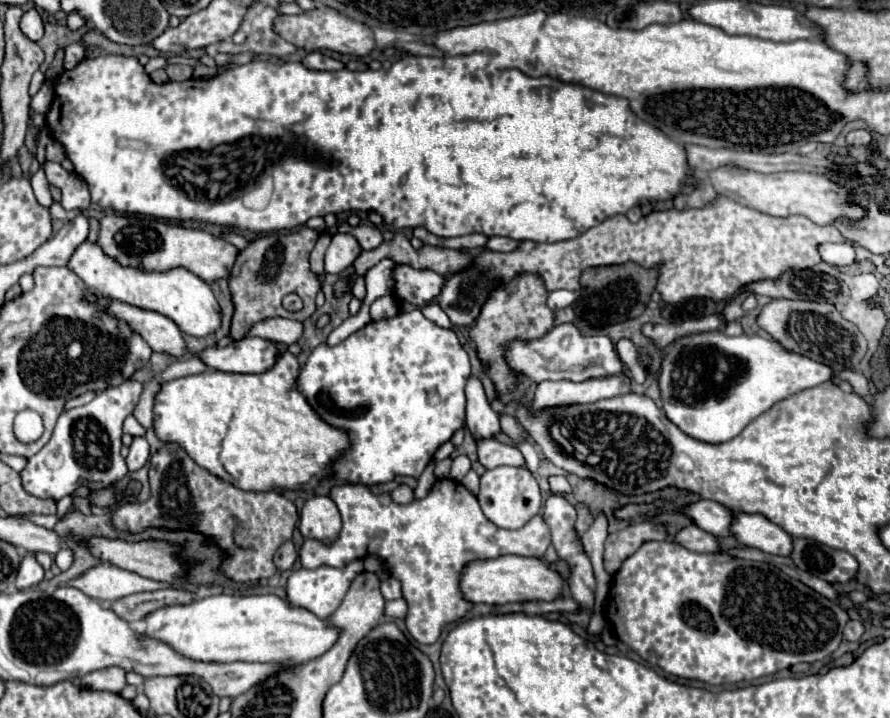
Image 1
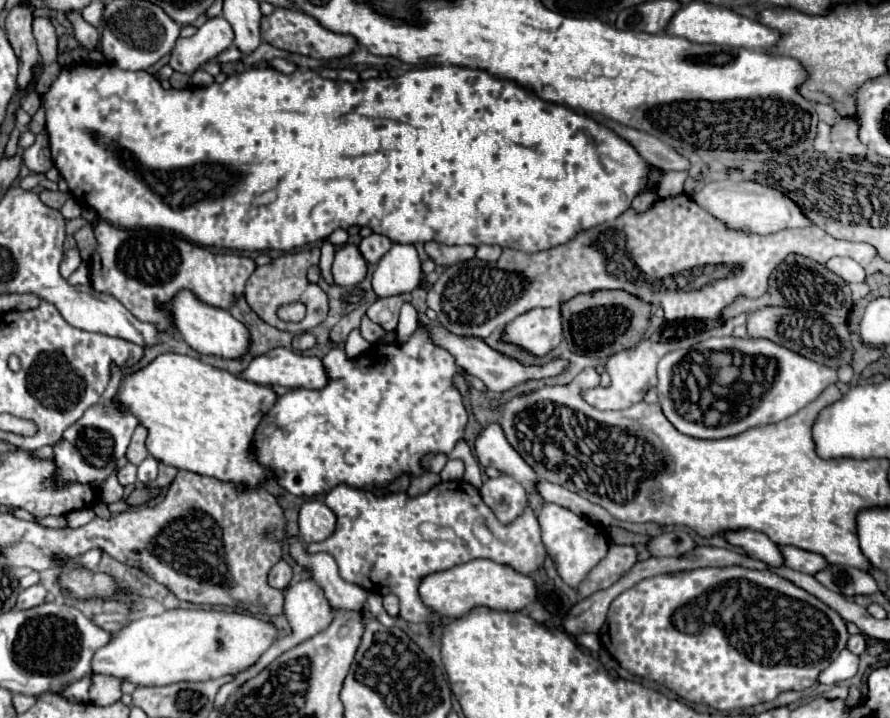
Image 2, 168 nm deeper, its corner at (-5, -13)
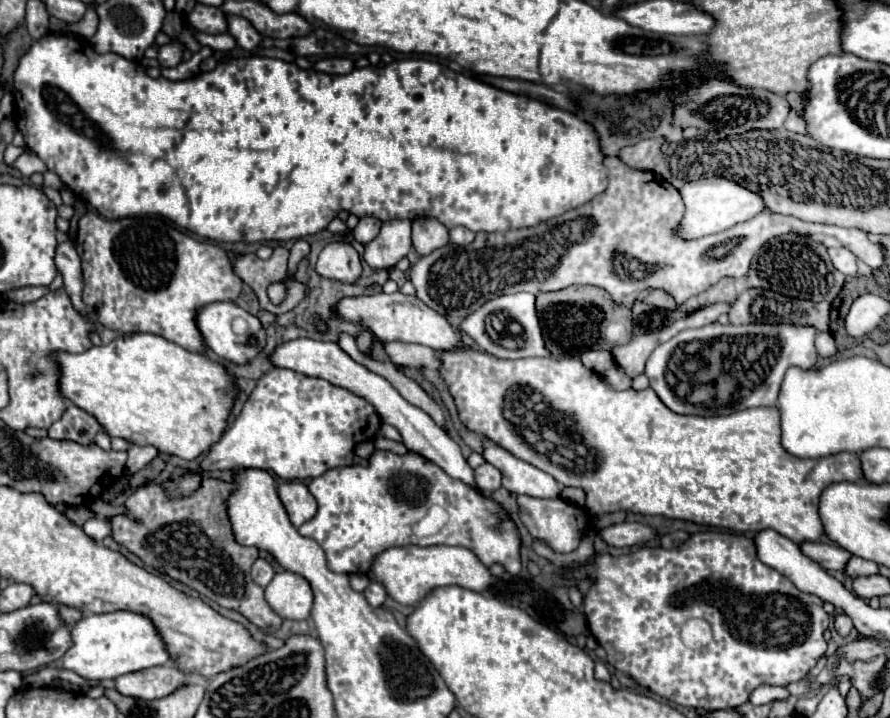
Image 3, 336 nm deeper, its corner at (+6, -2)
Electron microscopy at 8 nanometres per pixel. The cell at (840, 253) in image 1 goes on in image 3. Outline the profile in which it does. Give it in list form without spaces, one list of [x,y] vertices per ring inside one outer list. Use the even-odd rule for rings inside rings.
[[[829,248],[829,256],[833,260],[833,266],[845,276],[853,276],[857,272],[857,258],[847,248]]]

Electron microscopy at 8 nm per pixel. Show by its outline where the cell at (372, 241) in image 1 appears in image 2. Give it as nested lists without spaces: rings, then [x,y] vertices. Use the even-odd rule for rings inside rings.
[[[372,233],[362,239],[360,243],[360,253],[368,263],[378,263],[382,259],[382,255],[392,247],[392,241],[384,235]]]

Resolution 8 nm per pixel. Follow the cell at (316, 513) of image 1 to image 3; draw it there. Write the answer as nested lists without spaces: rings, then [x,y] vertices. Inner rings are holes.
[[[283,482],[277,486],[277,494],[295,528],[315,516],[317,502],[303,482]]]

